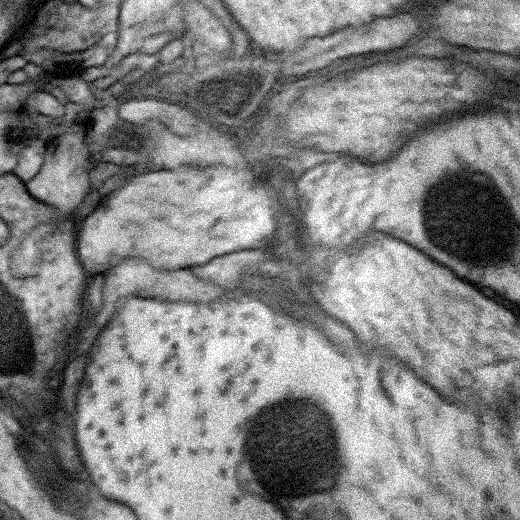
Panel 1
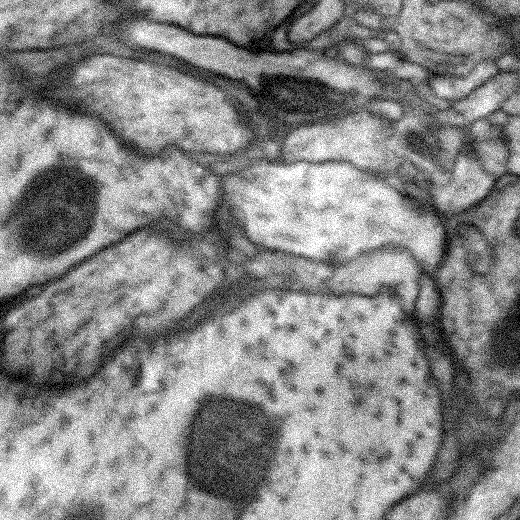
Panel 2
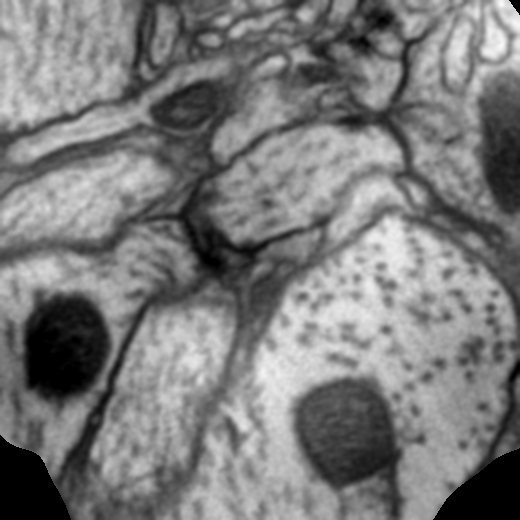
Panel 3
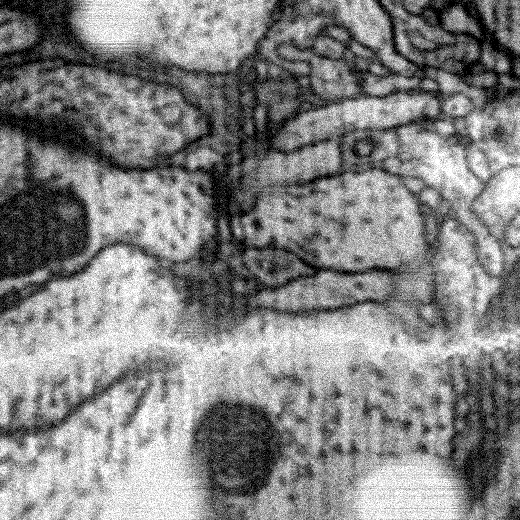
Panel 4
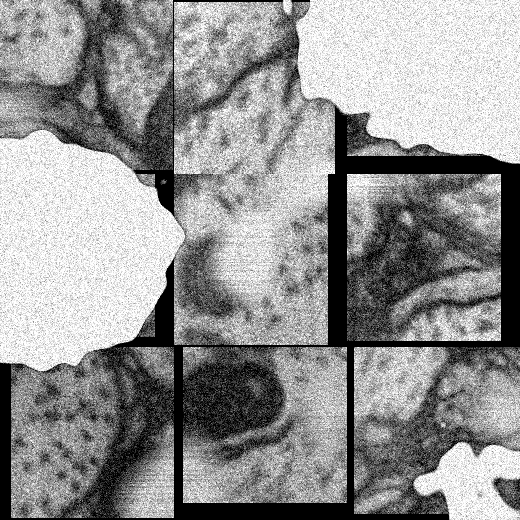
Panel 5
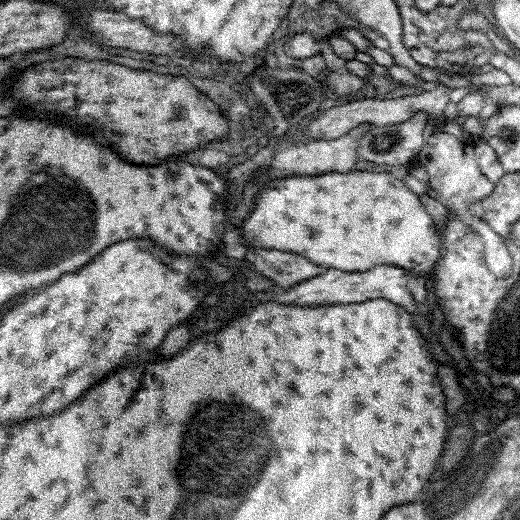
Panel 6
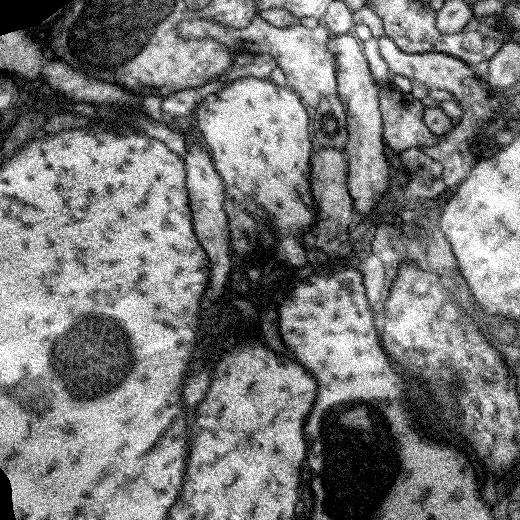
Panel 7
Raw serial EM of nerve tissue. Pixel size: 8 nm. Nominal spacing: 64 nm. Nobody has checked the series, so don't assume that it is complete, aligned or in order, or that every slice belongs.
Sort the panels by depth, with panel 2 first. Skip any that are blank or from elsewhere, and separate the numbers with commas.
2, 3, 1, 6, 4, 7, 5

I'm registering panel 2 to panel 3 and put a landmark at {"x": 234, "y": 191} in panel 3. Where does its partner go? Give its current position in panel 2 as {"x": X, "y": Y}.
{"x": 280, "y": 189}

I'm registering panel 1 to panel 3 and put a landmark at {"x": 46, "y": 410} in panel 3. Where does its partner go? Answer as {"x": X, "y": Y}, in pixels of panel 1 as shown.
{"x": 519, "y": 255}

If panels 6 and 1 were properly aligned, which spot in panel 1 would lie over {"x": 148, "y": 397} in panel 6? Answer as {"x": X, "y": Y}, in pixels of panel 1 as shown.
{"x": 371, "y": 397}

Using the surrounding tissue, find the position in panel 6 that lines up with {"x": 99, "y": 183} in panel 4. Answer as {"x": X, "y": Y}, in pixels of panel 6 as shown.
{"x": 108, "y": 182}

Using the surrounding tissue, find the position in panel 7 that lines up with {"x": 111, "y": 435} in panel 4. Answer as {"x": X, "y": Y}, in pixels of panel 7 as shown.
{"x": 146, "y": 468}

